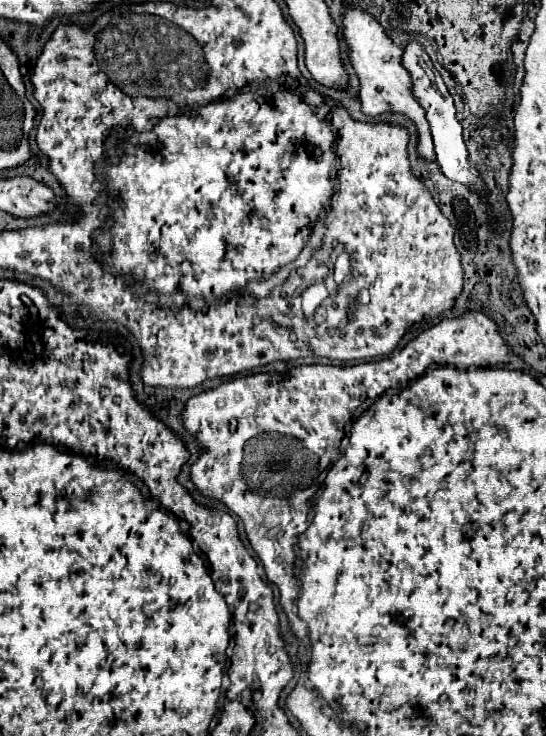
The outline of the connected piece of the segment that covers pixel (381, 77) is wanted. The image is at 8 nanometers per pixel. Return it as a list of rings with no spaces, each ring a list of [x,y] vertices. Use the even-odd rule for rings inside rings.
[[[343,4],[341,40],[349,48],[349,62],[351,62],[353,70],[357,72],[357,78],[361,82],[359,100],[361,100],[363,112],[369,116],[375,116],[375,114],[383,114],[387,110],[393,110],[393,112],[401,112],[401,114],[409,116],[419,128],[419,146],[417,146],[419,156],[425,160],[435,160],[429,124],[425,120],[425,110],[413,98],[411,78],[409,78],[407,70],[401,66],[403,50],[385,34],[383,26],[369,12],[359,10],[353,4]]]

